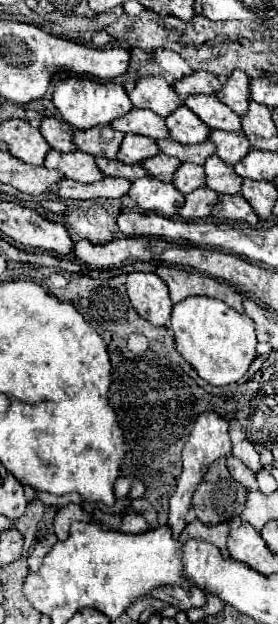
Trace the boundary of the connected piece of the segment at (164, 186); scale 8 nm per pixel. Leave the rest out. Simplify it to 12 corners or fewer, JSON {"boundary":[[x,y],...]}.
{"boundary":[[133,181],[129,197],[141,209],[177,217],[185,203],[171,183]]}

